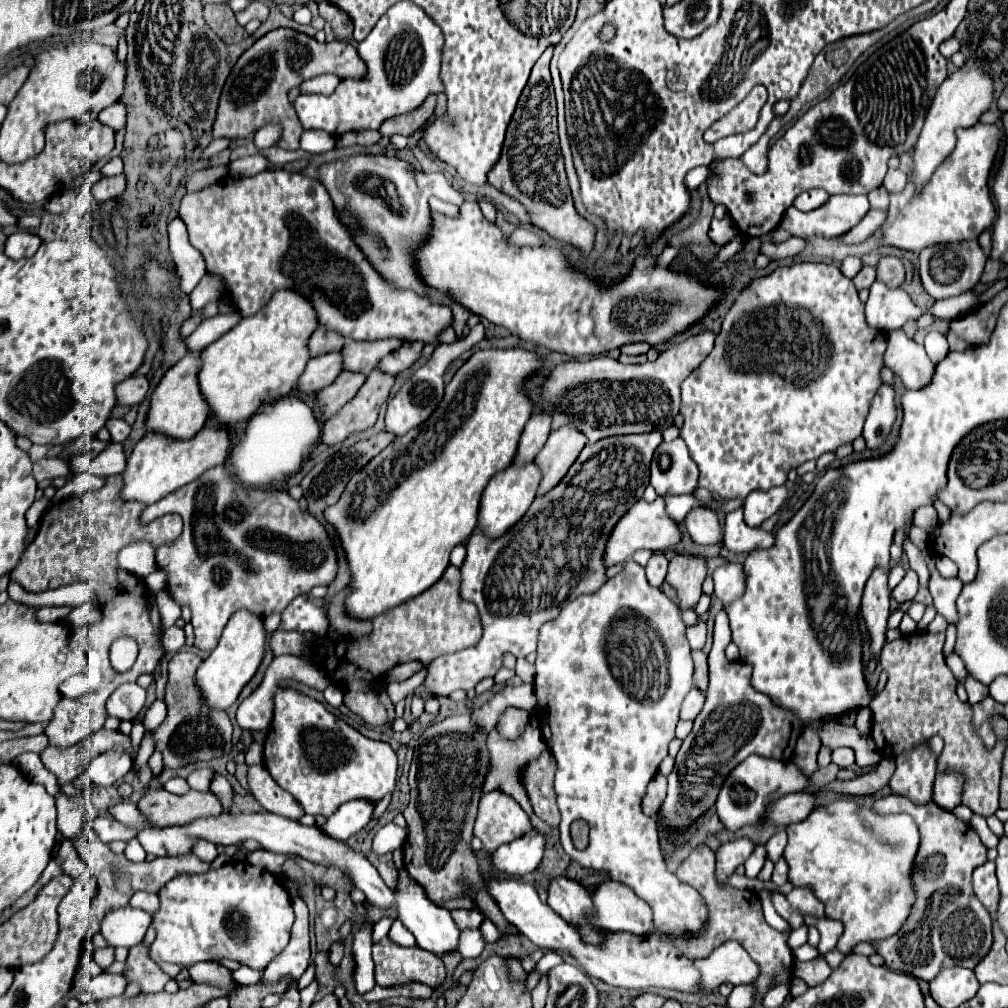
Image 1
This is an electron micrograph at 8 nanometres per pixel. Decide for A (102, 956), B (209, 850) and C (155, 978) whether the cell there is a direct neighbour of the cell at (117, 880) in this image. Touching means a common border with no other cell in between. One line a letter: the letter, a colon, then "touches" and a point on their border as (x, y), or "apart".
A: apart
B: touches (200, 858)
C: apart

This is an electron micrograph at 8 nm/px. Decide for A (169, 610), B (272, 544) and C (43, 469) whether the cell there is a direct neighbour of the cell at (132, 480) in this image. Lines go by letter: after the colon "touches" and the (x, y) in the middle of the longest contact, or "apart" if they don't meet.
A: apart
B: touches (185, 484)
C: apart

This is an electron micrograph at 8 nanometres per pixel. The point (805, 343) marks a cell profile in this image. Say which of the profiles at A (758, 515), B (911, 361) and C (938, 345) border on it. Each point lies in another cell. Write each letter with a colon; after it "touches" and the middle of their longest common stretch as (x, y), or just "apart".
A: touches (764, 489)
B: touches (886, 349)
C: apart

